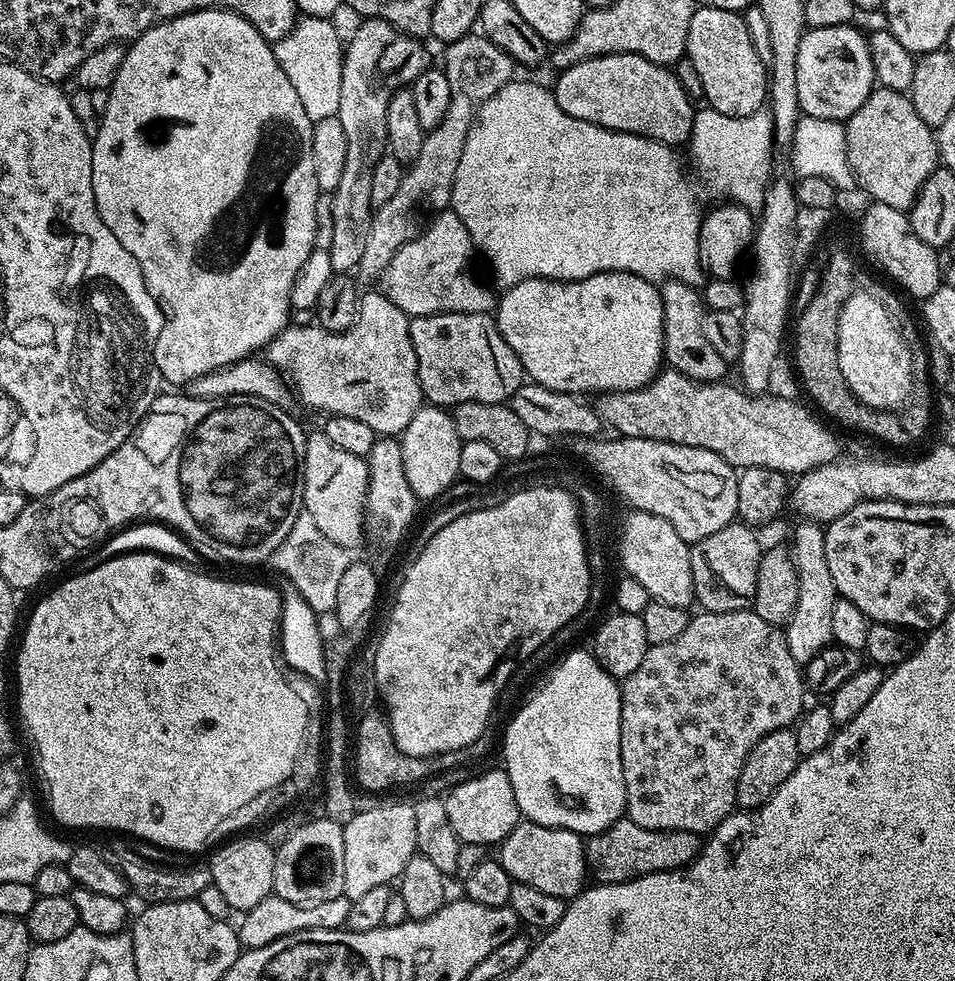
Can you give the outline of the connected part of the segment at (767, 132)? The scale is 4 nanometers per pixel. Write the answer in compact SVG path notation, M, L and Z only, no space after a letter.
M704 106L692 121L690 145L696 164L720 175L721 197L749 210L760 210L769 191L768 171L772 168L773 124L771 111L761 110L749 116L727 116Z

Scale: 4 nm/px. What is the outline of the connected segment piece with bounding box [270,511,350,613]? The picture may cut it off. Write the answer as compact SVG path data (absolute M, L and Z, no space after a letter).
M305 511L297 515L290 534L286 534L278 550L270 557L270 564L292 583L289 585L300 593L300 597L315 613L335 609L338 581L342 578L348 563L350 563L349 549L330 542L330 538L326 538L326 534L318 530L318 522L314 522L314 518L310 518L310 514Z

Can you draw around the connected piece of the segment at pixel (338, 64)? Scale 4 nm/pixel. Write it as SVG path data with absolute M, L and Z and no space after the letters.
M304 16L292 25L291 32L274 44L278 66L282 66L286 78L290 78L290 86L294 86L298 102L302 102L302 110L306 110L314 122L337 115L342 107L340 83L345 45L332 23L331 19L322 16Z

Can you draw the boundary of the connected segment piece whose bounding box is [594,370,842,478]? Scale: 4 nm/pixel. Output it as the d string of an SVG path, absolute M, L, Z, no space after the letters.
M671 370L661 371L643 388L629 392L605 392L597 395L594 407L600 416L601 425L613 428L613 433L630 438L650 438L682 446L698 446L718 454L726 463L737 470L766 466L766 470L778 470L792 478L818 466L841 459L840 440L827 428L827 423L819 424L806 409L787 395L761 394L751 395L740 386L731 388L728 382L700 384L697 380L686 378L686 374Z

